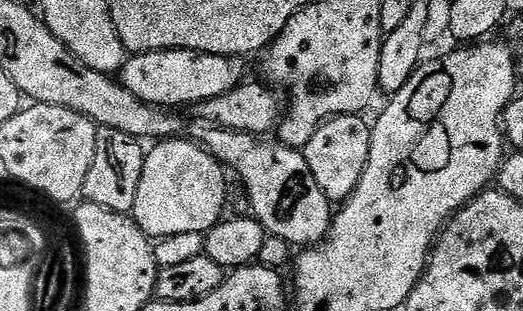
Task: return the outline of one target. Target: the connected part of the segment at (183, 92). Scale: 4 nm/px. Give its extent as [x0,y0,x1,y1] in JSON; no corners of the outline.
[118,48,241,110]

